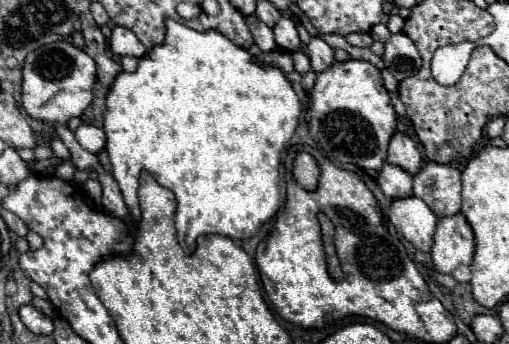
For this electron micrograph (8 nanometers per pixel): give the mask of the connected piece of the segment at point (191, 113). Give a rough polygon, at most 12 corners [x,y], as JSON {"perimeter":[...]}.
{"perimeter":[[165,20],[103,116],[175,228],[253,236],[301,114],[285,72]]}

